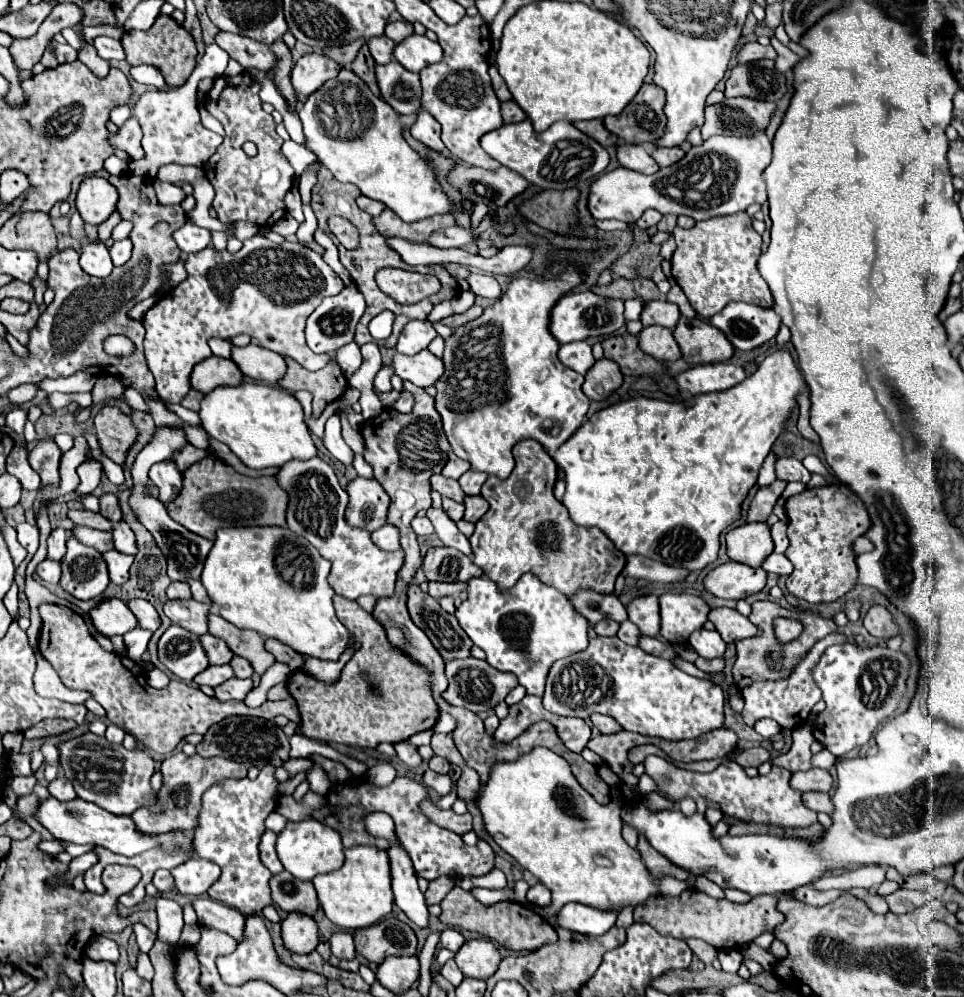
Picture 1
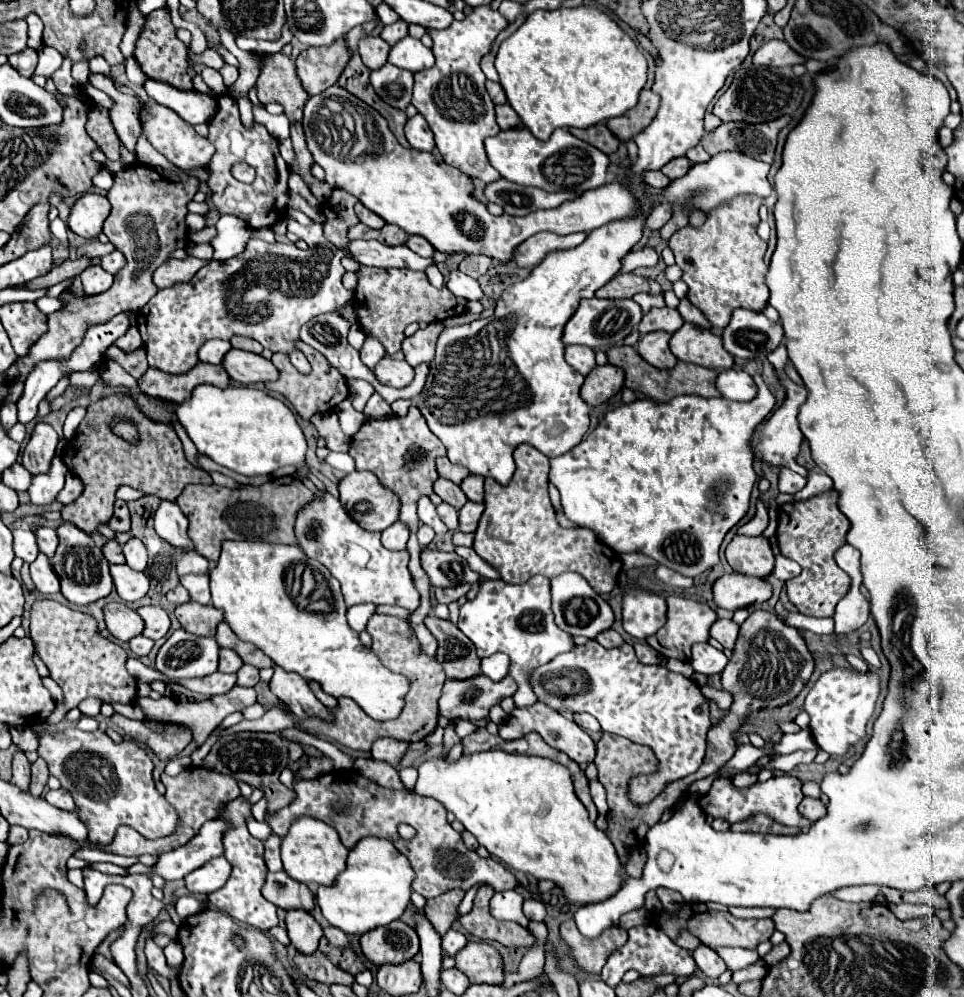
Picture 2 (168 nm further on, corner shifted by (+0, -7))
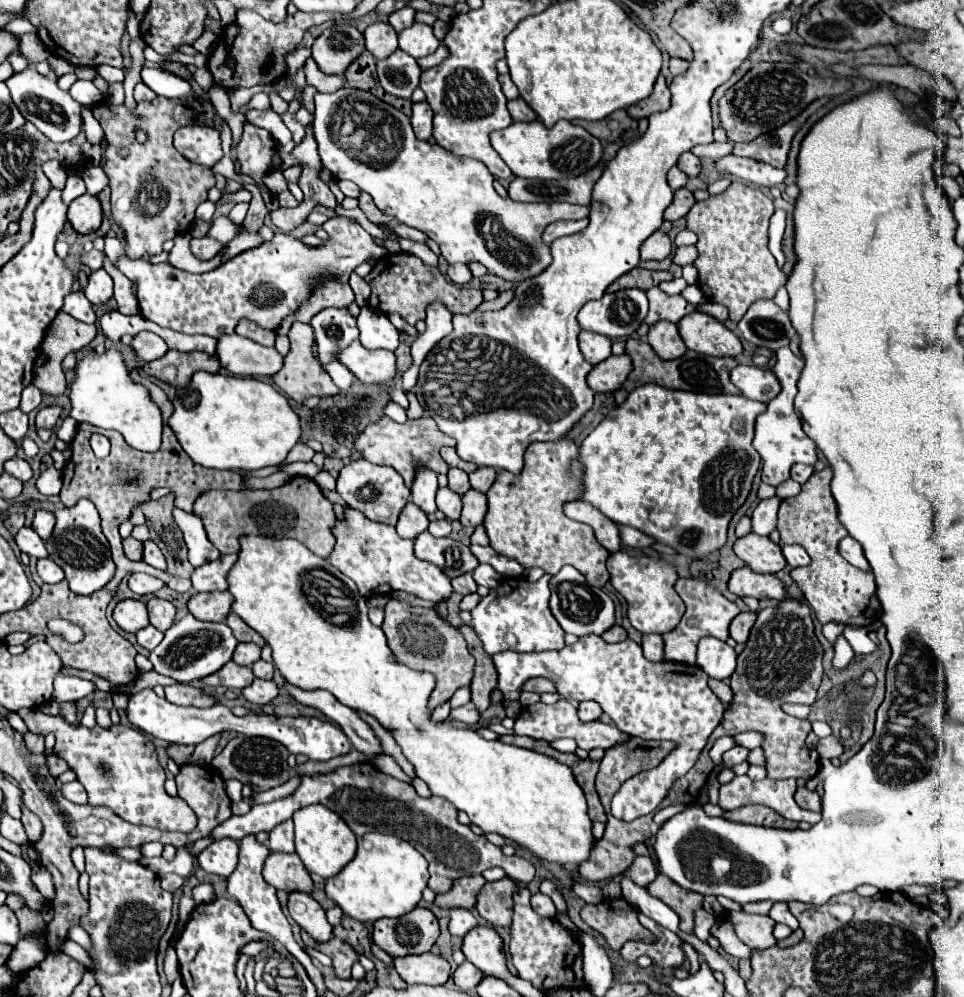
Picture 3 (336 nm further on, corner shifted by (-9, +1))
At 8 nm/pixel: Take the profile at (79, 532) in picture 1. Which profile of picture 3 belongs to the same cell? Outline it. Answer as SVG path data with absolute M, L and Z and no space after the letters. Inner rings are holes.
M134 537L124 539L124 555L126 555L130 561L140 561L140 559L142 559L142 543L136 541Z

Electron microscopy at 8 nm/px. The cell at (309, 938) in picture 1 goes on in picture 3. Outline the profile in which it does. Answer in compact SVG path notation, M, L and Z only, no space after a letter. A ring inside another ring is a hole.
M290 893L288 899L290 917L316 941L332 939L332 925L326 919L326 911L306 893Z

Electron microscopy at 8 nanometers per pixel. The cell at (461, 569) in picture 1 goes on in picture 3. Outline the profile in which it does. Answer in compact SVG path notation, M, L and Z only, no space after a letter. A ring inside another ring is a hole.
M424 531L416 537L414 555L418 559L434 563L450 579L464 575L464 573L472 573L478 567L478 559L474 559L474 555L470 553L470 549L466 545L462 545L460 541L454 541L450 537L436 539L428 531Z

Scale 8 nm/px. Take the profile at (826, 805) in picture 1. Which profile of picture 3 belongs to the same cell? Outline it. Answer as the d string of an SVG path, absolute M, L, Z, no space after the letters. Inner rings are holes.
M800 787L796 791L796 803L802 807L802 809L810 809L810 811L822 811L820 809L820 795L816 791L810 791L806 787Z

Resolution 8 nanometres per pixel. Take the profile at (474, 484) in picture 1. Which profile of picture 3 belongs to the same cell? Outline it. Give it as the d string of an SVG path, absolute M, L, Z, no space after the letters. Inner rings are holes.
M478 467L474 473L470 473L472 489L476 489L480 493L486 493L490 489L490 485L494 483L494 479L496 479L496 471L492 467Z

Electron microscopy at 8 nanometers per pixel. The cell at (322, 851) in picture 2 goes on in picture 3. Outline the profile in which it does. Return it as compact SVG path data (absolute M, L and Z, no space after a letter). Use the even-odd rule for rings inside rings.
M308 805L308 807L298 809L292 819L296 825L296 853L300 855L308 873L316 873L328 879L328 877L338 875L342 867L346 867L354 859L356 835L334 811L322 805Z

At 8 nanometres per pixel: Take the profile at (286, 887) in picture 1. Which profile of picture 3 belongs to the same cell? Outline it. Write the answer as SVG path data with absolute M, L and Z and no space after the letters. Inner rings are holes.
M270 853L264 863L262 875L266 883L286 893L292 893L292 891L312 893L314 891L314 881L296 853L286 853L286 855Z

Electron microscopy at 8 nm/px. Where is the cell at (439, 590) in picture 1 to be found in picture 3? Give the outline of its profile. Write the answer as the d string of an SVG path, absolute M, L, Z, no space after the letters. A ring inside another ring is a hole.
M468 573L468 575L454 577L454 579L452 579L452 587L454 587L456 593L468 595L468 593L474 593L474 591L476 591L476 581L474 581L472 573Z

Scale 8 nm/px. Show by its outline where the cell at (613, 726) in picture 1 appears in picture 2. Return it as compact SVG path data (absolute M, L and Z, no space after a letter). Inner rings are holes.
M575 713L575 715L573 715L573 721L575 721L579 727L583 727L583 729L589 729L589 731L601 731L599 721L597 721L593 715L589 715L589 713Z

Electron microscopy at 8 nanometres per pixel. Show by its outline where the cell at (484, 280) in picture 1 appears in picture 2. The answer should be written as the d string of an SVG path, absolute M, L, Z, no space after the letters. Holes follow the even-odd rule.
M459 269L457 271L451 271L451 277L449 277L447 287L449 287L449 291L453 295L463 297L467 301L475 301L475 299L481 299L483 297L483 291L481 291L479 283L473 277L461 273Z

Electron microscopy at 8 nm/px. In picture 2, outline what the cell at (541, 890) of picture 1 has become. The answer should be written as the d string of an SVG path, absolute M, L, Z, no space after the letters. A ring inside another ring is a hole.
M527 899L523 903L523 913L529 921L545 921L545 905L539 899Z

